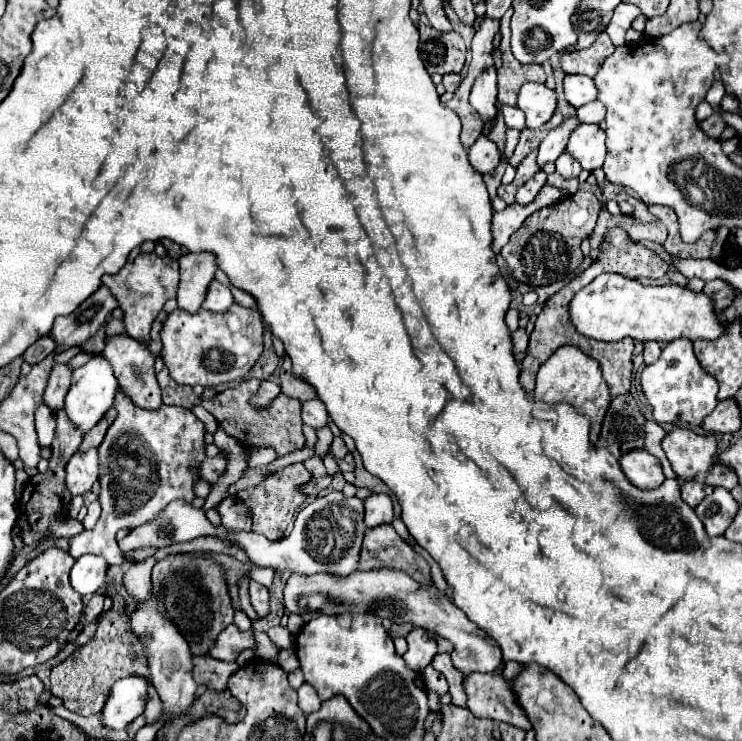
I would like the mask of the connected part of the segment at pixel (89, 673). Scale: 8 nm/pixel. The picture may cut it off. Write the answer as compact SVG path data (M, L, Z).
M116 599L112 609L100 615L96 637L92 637L92 641L84 649L78 649L64 663L52 669L50 691L62 699L64 707L84 717L96 715L102 709L108 689L118 679L124 679L130 675L148 677L148 661L146 661L146 651L144 651L146 647L128 631L128 623L130 623L130 617L128 617L126 605L124 601Z

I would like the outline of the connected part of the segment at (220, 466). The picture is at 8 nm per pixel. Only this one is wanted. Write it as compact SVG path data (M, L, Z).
M218 453L218 455L212 457L212 459L204 459L204 461L196 467L196 473L198 473L200 479L212 483L212 481L216 481L216 479L224 473L224 469L226 469L226 457L224 457L224 453Z

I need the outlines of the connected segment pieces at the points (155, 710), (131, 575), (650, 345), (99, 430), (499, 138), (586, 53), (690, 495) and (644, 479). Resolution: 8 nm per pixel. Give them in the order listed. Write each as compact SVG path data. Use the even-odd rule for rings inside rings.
M152 685L148 689L148 701L146 701L144 715L146 715L148 723L154 723L154 719L160 715L160 699L158 699L158 693L156 693L156 689Z
M152 557L140 561L140 563L134 563L126 573L124 573L124 587L126 587L126 593L134 599L134 605L136 609L142 607L148 599L150 599L150 589L152 589L152 583L150 583L150 571L152 571L152 565L156 561Z
M644 341L644 363L650 365L660 357L660 347L656 341Z
M112 411L110 413L106 413L102 419L100 419L100 423L96 423L94 425L94 429L92 431L88 431L86 435L84 435L84 441L82 441L82 445L78 447L78 451L80 453L84 453L84 451L88 451L88 449L92 449L92 447L98 447L100 445L100 441L104 439L104 433L108 431L108 425L112 423Z
M498 117L496 119L496 127L492 129L492 133L488 135L492 141L496 141L496 145L500 147L500 151L504 149L504 131L506 131L506 125L504 125L504 121Z
M600 33L596 37L596 41L582 51L574 51L574 53L564 53L560 67L564 73L568 75L588 75L594 77L600 69L600 65L604 63L606 57L610 57L614 53L614 45L608 39L606 33Z
M686 481L682 485L682 499L690 507L696 507L708 493L710 493L710 487L706 487L702 483L696 483L696 481Z
M632 449L624 453L618 461L624 475L640 489L654 489L664 481L660 461L646 449Z

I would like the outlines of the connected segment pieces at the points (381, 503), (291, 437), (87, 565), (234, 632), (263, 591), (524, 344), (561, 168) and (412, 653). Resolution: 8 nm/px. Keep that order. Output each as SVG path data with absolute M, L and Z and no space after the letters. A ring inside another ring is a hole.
M368 495L364 499L364 523L376 527L394 519L394 503L388 495Z
M246 379L236 387L230 387L212 399L196 399L194 403L202 405L208 413L214 415L218 425L230 435L236 437L244 447L272 447L278 455L278 451L296 451L302 449L306 439L302 433L302 421L300 421L300 401L292 399L284 393L280 393L274 403L268 409L252 409L248 405L248 399L258 391L256 379Z
M82 555L76 559L70 571L70 583L76 593L82 597L94 595L98 589L106 585L106 561L96 555Z
M228 625L216 639L214 647L208 651L210 657L218 661L236 661L236 657L244 651L254 647L254 637L252 631L242 633L234 625Z
M250 583L250 599L252 599L254 611L260 617L266 617L270 613L270 595L268 595L268 589L264 585Z
M516 329L512 333L512 341L514 341L514 357L518 363L522 363L528 349L528 333L524 329Z
M566 151L556 159L556 171L564 177L564 179L572 179L572 177L578 177L580 175L580 163L572 157L572 155L568 155Z
M412 629L408 633L406 641L408 641L408 651L404 655L404 661L406 661L406 665L412 671L422 673L424 667L436 655L436 639L434 639L434 633L430 633L428 629Z

